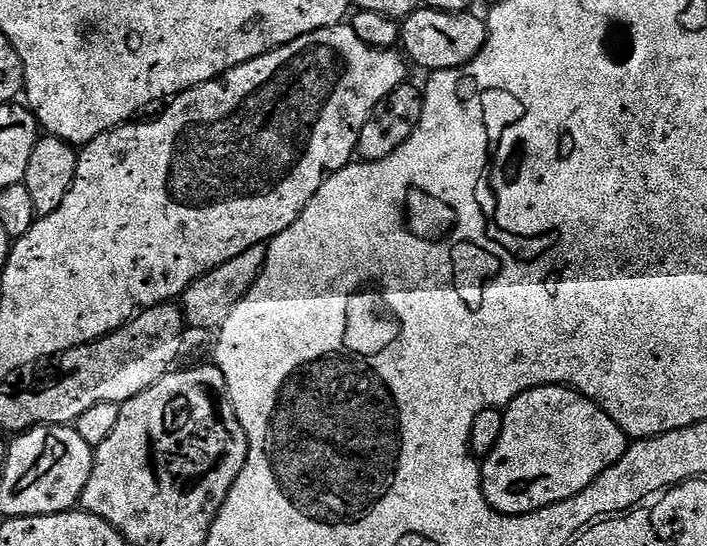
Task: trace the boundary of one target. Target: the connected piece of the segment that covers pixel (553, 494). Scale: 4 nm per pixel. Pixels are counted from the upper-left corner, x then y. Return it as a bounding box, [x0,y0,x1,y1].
[480,384,630,516]

